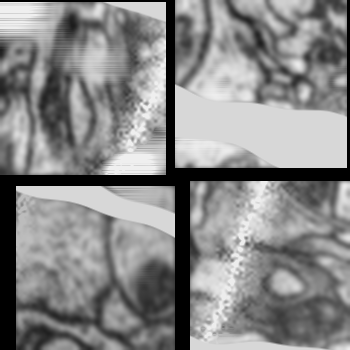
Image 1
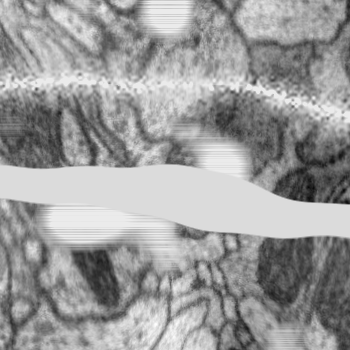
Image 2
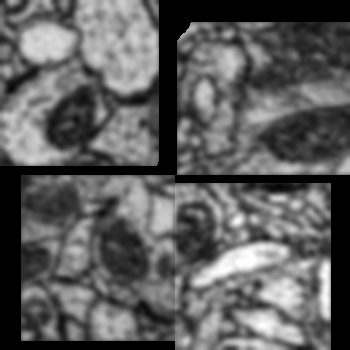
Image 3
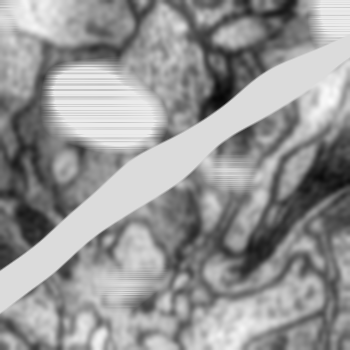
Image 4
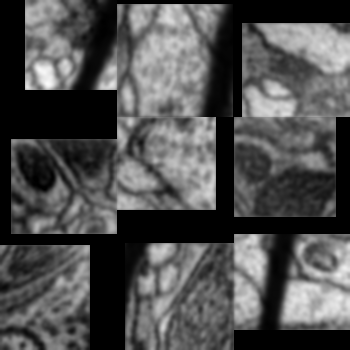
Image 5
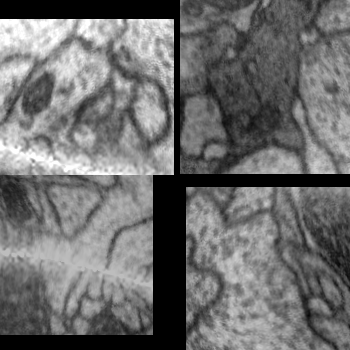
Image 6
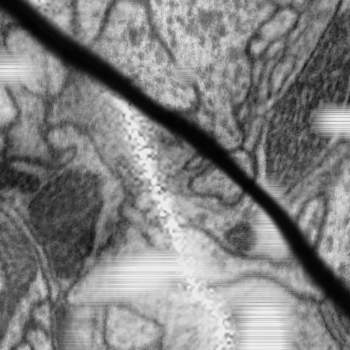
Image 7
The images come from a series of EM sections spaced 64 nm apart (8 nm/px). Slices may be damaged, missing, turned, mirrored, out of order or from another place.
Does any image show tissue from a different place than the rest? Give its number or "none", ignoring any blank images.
3

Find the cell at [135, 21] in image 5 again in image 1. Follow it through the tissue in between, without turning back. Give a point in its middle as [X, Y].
[114, 318]

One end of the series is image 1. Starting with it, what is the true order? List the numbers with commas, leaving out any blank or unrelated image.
1, 4, 2, 7, 6, 5

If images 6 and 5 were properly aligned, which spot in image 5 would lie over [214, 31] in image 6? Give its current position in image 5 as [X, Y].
[276, 150]

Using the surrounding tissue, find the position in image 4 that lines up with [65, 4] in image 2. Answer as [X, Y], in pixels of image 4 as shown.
[276, 9]

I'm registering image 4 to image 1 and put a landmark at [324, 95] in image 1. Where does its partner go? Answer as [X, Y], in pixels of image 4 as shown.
[175, 260]

